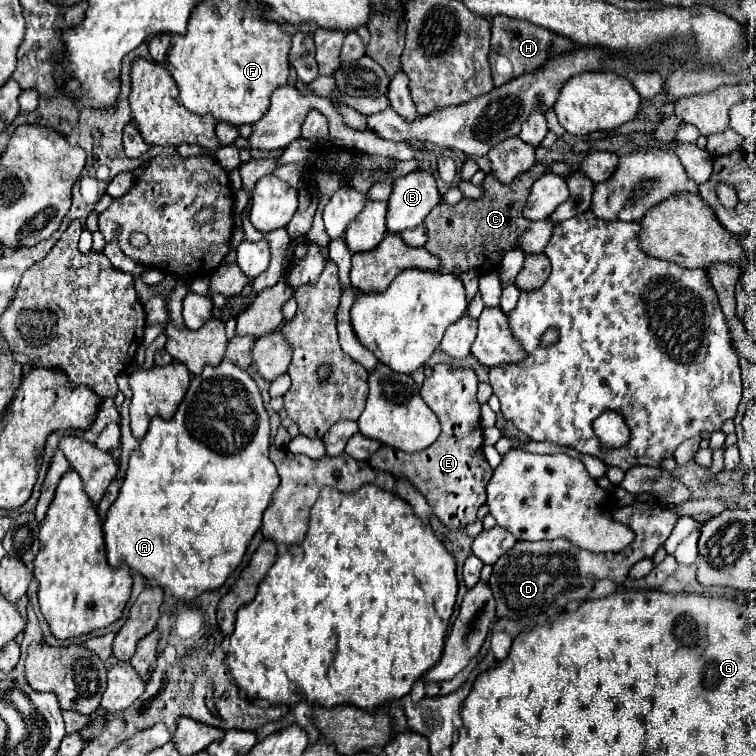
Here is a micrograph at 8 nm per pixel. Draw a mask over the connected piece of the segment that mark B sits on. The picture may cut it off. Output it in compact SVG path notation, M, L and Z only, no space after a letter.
M416 170L400 176L388 198L388 232L398 234L402 230L420 226L436 204L440 204L440 192L430 172Z

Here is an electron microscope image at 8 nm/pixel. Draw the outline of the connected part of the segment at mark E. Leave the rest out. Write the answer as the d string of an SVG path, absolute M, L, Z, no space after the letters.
M438 364L430 378L424 380L420 394L430 410L438 416L442 432L438 440L422 452L408 454L390 446L382 446L368 460L372 468L380 468L396 474L396 478L408 480L430 504L432 512L448 528L464 528L476 520L478 508L486 502L484 486L492 476L492 468L482 454L482 426L480 426L480 402L476 398L478 378L470 368L450 368Z

